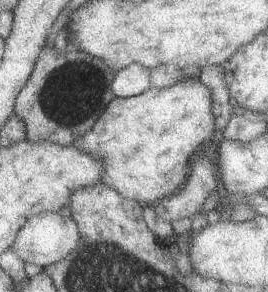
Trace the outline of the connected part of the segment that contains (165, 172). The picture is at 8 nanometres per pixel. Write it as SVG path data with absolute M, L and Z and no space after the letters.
M189 77L167 88L152 86L134 97L117 97L94 128L77 139L74 145L105 164L101 183L117 189L128 199L138 200L146 207L170 197L186 184L198 154L214 144L216 128L213 91L200 78Z

